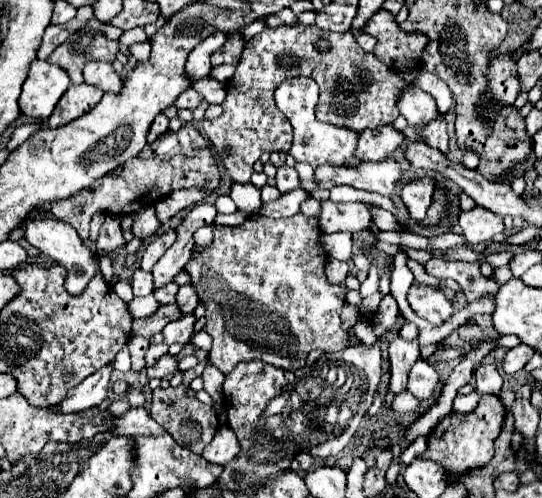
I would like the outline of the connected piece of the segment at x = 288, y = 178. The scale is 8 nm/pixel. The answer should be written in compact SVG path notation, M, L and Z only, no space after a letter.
M282 165L278 167L278 173L276 173L276 187L282 191L282 193L288 193L292 189L296 189L300 183L298 179L298 173L294 167L288 167L288 165Z

